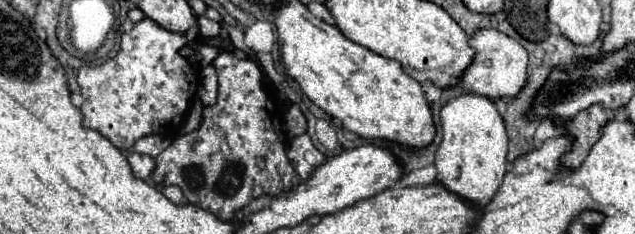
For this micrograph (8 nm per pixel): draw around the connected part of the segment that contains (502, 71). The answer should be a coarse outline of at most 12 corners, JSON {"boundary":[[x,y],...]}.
{"boundary":[[497,29],[469,39],[475,59],[461,83],[477,95],[515,97],[527,51]]}

